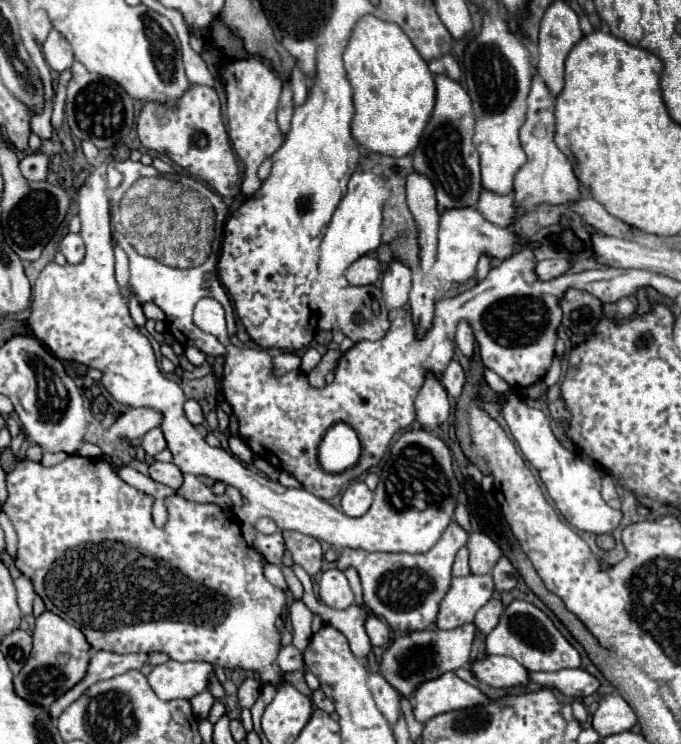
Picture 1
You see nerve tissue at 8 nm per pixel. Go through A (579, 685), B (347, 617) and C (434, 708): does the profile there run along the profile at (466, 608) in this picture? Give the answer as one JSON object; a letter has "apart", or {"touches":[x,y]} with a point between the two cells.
{"A":"apart","B":"apart","C":"apart"}

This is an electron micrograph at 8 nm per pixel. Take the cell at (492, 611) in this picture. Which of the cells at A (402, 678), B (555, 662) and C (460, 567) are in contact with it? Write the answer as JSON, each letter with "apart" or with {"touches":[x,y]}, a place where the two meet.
{"A":{"touches":[475,627]},"B":{"touches":[497,623]},"C":"apart"}

